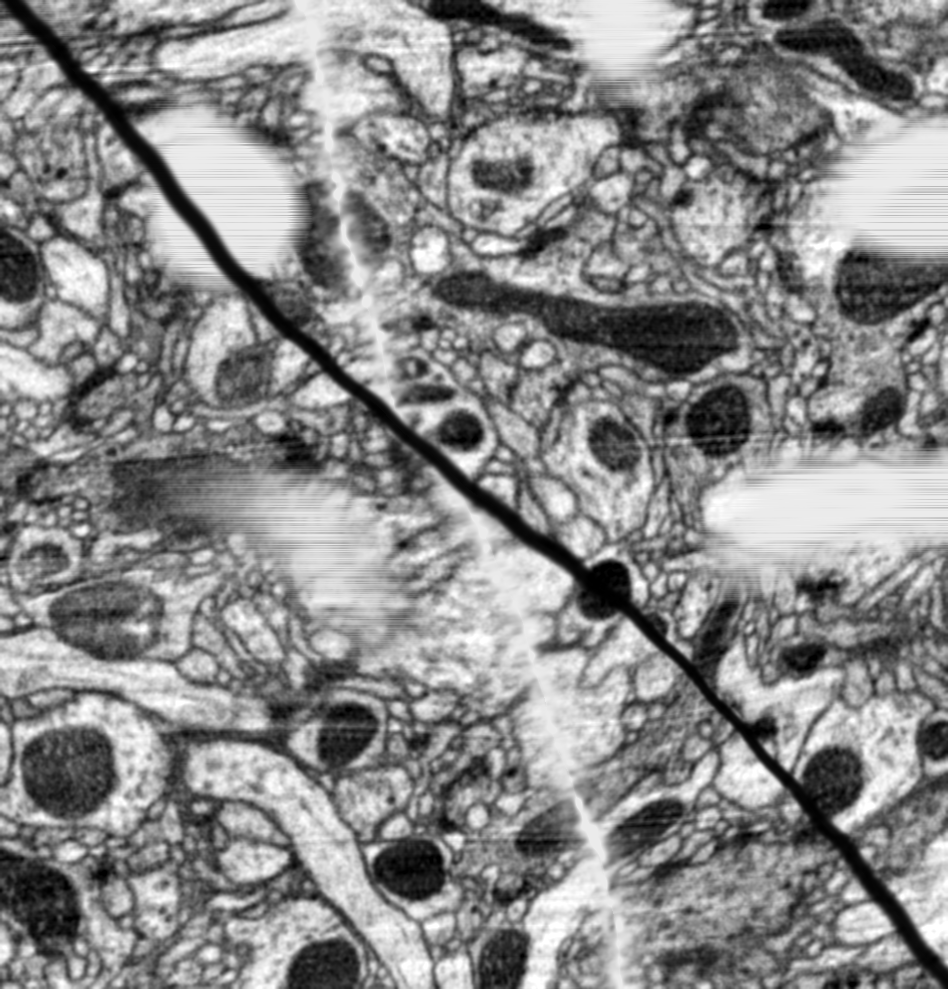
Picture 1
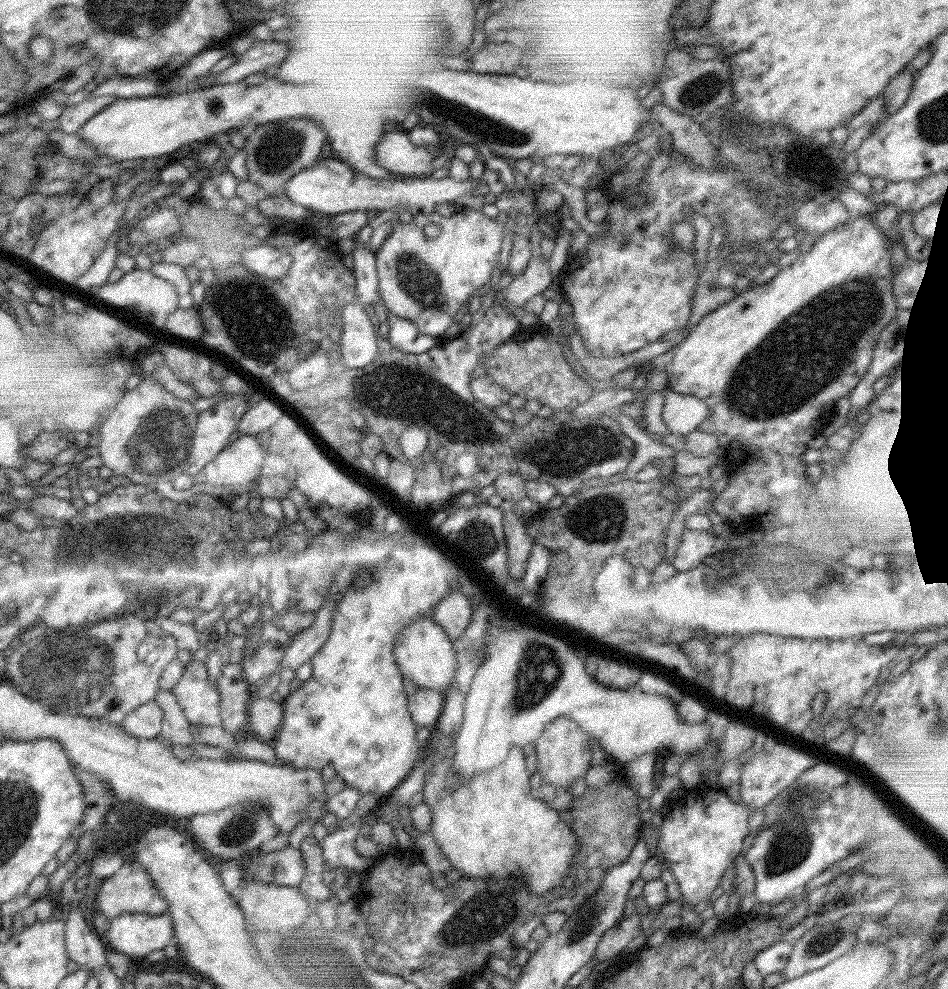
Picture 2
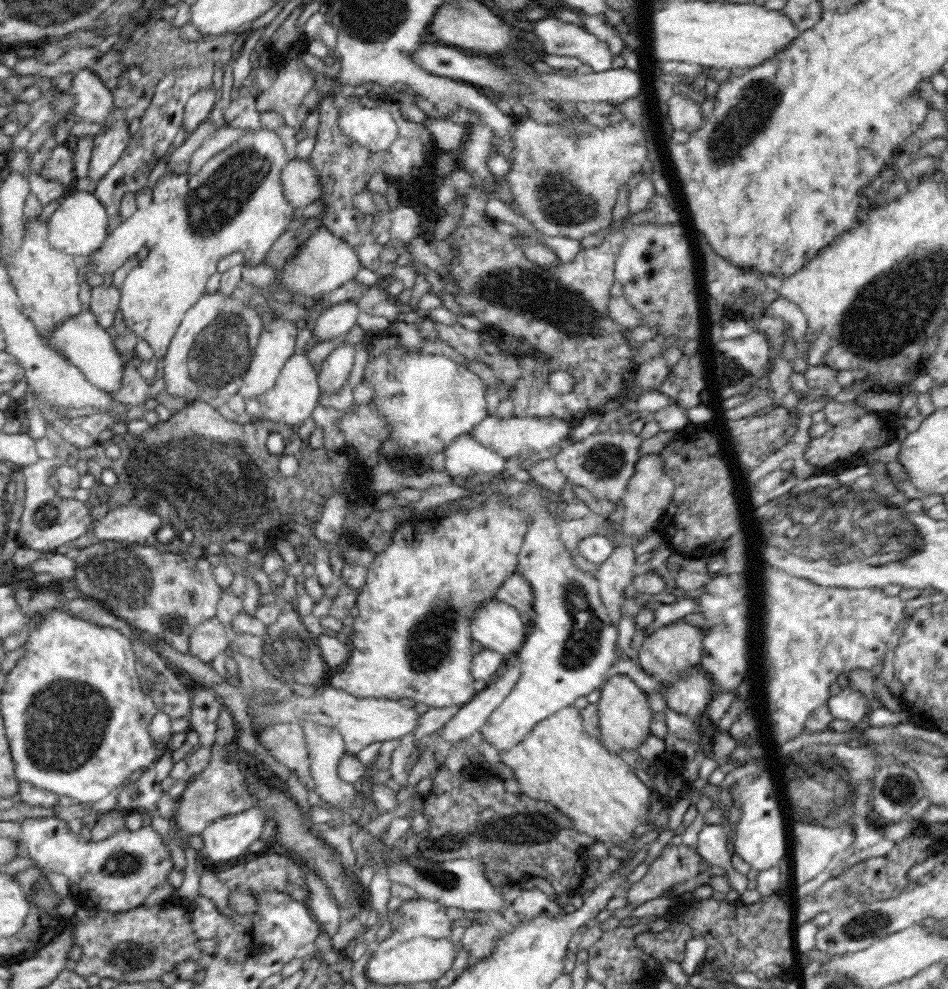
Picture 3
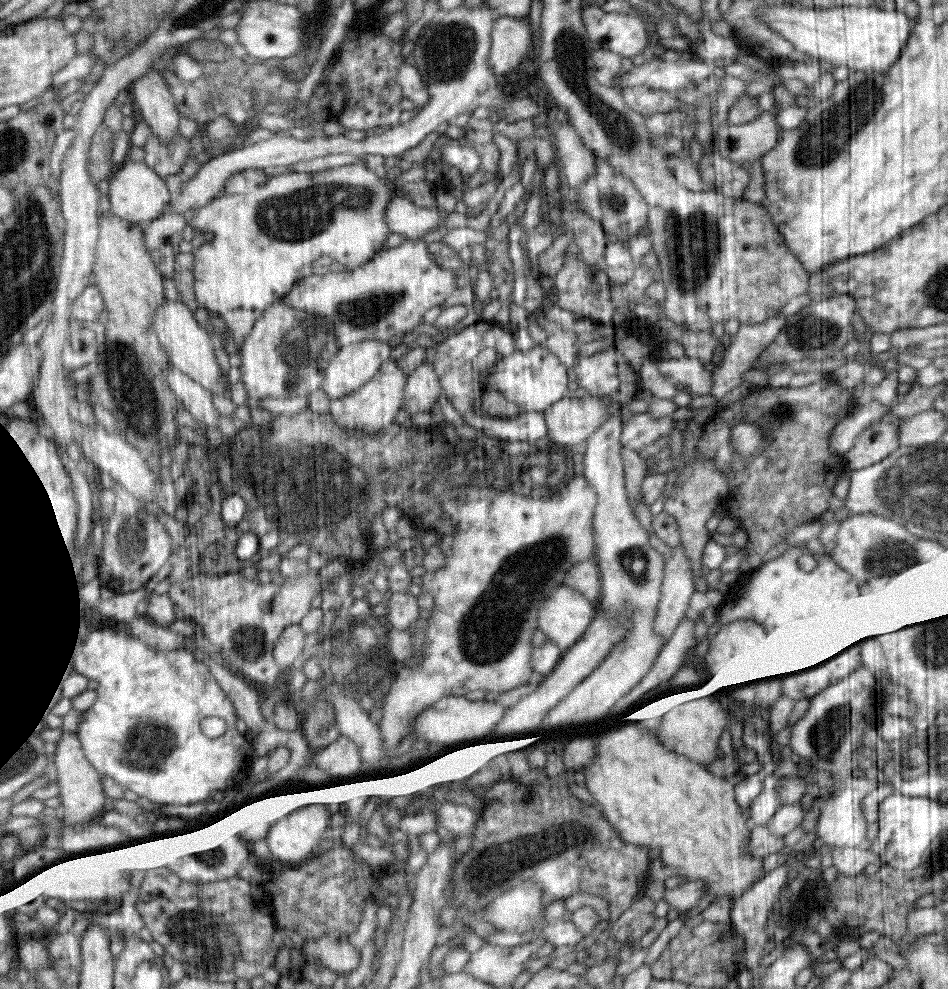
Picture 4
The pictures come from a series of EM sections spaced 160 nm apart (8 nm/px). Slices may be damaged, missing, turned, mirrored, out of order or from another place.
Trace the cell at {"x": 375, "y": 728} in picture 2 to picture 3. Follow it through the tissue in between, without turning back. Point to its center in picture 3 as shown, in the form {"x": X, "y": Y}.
{"x": 412, "y": 650}

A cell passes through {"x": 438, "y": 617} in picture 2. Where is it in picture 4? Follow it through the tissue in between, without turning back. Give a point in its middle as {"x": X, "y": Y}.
{"x": 587, "y": 578}

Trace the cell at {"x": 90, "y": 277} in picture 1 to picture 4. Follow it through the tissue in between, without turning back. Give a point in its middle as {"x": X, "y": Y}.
{"x": 138, "y": 195}

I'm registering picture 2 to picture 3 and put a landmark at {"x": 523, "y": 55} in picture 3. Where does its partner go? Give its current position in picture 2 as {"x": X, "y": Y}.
{"x": 396, "y": 167}

